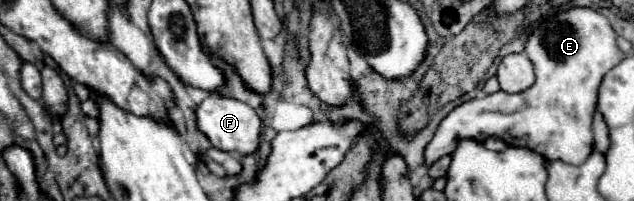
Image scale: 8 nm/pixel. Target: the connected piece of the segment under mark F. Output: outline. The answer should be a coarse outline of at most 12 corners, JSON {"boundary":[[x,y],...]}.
{"boundary":[[211,93],[195,111],[215,149],[249,155],[261,119],[243,101]]}

